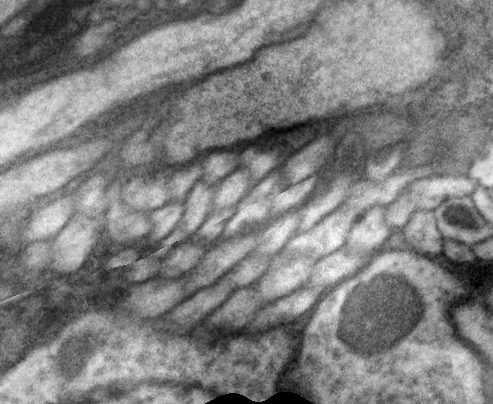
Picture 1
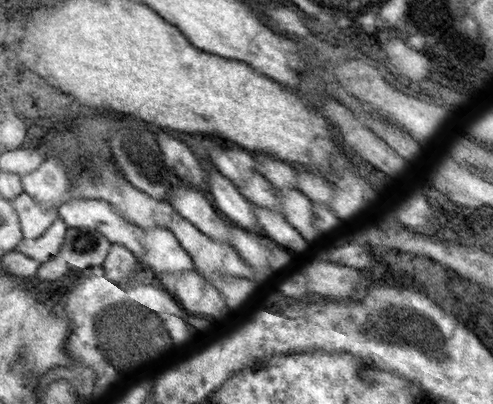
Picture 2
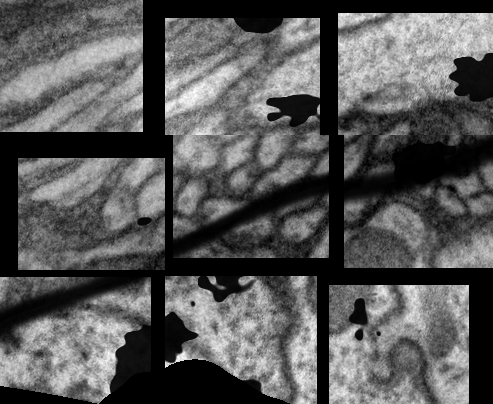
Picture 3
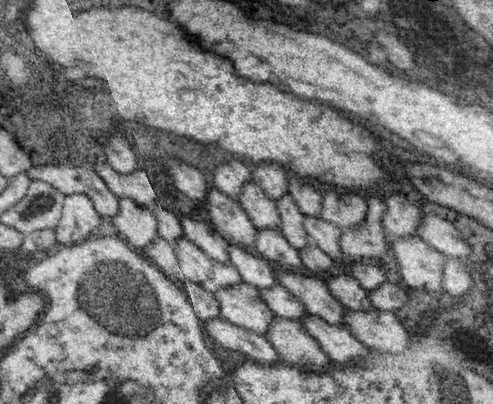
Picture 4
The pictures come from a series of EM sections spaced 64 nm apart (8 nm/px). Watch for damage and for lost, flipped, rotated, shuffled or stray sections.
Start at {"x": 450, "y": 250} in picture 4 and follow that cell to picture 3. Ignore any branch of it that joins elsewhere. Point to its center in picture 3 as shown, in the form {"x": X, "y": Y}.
{"x": 148, "y": 162}

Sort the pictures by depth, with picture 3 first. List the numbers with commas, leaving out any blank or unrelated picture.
3, 2, 1, 4

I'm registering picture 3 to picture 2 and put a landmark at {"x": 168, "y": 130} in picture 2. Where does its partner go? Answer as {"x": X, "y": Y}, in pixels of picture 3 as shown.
{"x": 400, "y": 117}

